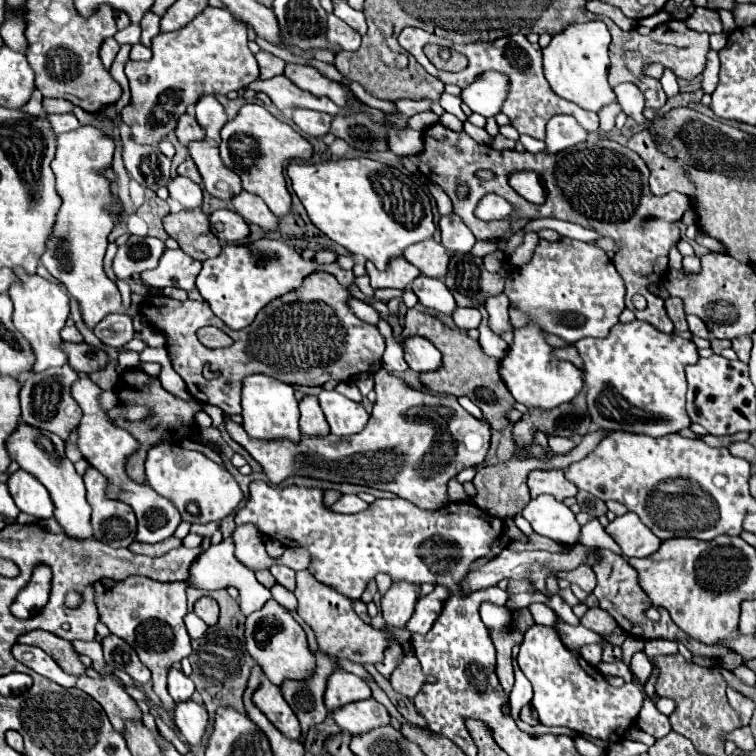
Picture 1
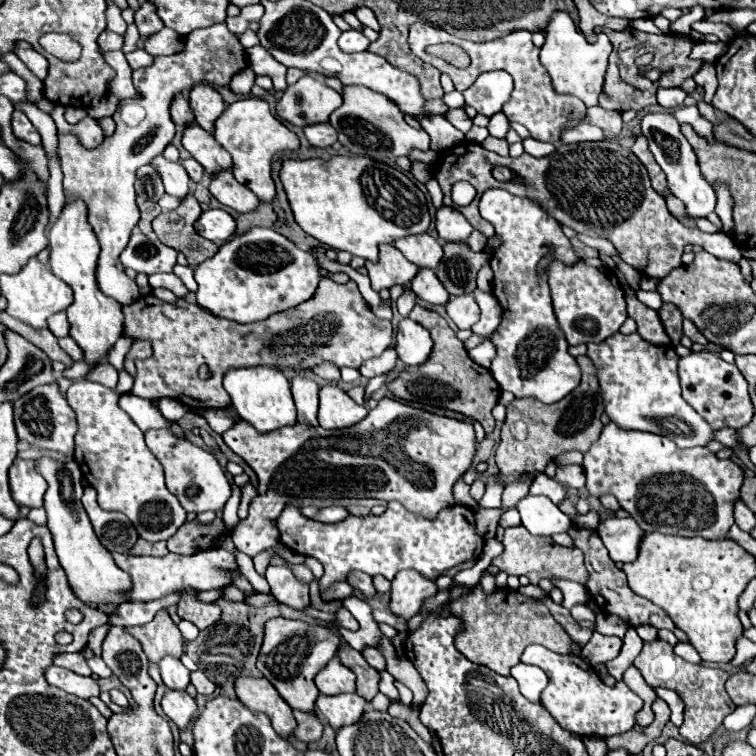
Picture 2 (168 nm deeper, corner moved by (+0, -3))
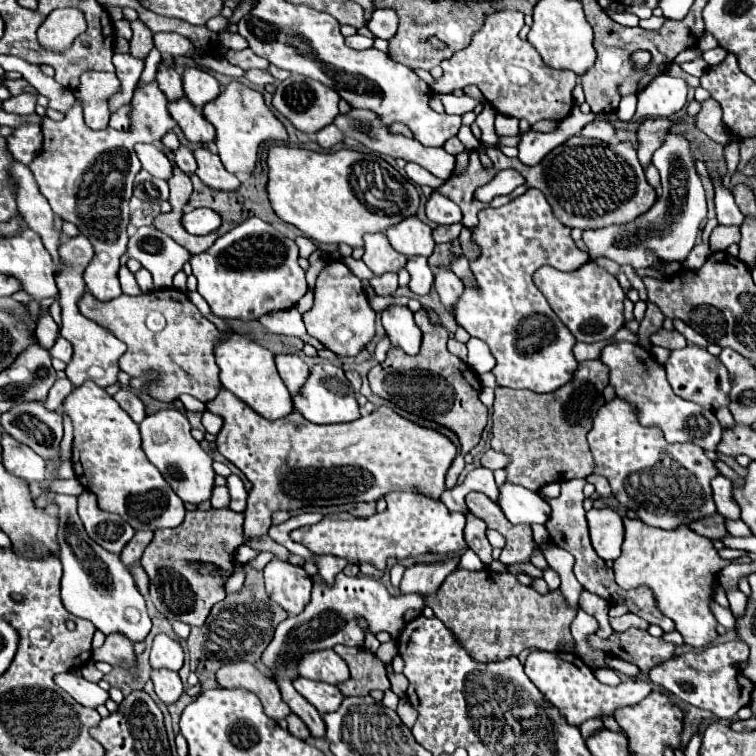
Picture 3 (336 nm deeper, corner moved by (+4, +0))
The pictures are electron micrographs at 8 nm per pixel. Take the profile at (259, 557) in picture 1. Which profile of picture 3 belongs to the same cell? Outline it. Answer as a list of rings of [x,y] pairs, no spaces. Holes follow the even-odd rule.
[[[222,388],[206,408],[224,420],[216,436],[218,452],[234,462],[252,482],[244,512],[244,536],[250,540],[260,538],[260,524],[268,524],[266,518],[276,510],[374,502],[392,490],[416,492],[438,500],[446,490],[446,472],[458,454],[456,444],[448,436],[414,424],[388,406],[336,426],[312,424],[296,410],[286,418],[268,422]]]

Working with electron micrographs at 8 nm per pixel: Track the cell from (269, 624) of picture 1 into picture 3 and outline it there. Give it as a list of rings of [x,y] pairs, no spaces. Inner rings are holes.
[[[338,574],[336,582],[332,586],[328,584],[314,584],[312,588],[312,600],[298,616],[288,616],[276,626],[274,638],[268,644],[268,648],[262,654],[262,664],[274,672],[274,680],[278,684],[278,690],[282,694],[282,700],[290,706],[294,714],[298,714],[304,724],[310,728],[312,736],[324,736],[326,724],[318,710],[302,698],[302,694],[296,694],[294,680],[298,678],[298,662],[304,654],[318,652],[332,648],[336,644],[348,644],[348,646],[360,646],[364,642],[364,632],[358,628],[356,618],[364,616],[368,622],[370,632],[378,634],[380,630],[390,632],[394,638],[400,636],[404,628],[404,612],[408,608],[424,608],[424,596],[422,594],[408,594],[408,596],[390,596],[388,590],[380,580],[368,578],[368,576],[356,576],[350,578],[346,574]]]

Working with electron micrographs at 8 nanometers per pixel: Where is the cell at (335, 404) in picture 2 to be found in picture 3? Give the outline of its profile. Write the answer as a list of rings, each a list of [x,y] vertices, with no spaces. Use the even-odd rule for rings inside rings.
[[[330,362],[316,364],[310,370],[304,390],[300,390],[300,394],[292,400],[294,400],[294,408],[300,410],[300,414],[308,422],[314,422],[314,424],[338,424],[338,422],[352,422],[352,420],[360,418],[360,406],[344,376],[344,370]]]

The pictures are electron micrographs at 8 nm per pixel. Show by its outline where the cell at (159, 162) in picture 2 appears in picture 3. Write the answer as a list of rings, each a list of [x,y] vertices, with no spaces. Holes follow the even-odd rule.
[[[140,144],[136,146],[138,160],[142,162],[142,168],[162,180],[168,180],[172,176],[172,162],[164,156],[164,152],[154,144]]]

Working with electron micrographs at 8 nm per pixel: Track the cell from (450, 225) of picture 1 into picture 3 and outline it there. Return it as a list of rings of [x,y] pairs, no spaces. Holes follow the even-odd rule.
[[[432,194],[428,204],[426,204],[426,216],[436,222],[436,224],[444,224],[444,226],[450,226],[450,224],[460,224],[462,222],[462,212],[460,208],[450,200],[450,198],[444,198],[442,194]]]

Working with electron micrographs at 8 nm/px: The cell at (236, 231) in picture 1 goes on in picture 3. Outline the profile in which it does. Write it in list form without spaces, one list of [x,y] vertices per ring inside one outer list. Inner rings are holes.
[[[194,208],[192,212],[186,212],[182,216],[182,226],[196,236],[206,236],[210,232],[216,232],[220,224],[222,224],[220,214],[210,208]]]

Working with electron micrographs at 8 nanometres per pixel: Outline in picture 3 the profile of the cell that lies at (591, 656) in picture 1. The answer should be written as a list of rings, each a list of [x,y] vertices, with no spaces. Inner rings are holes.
[[[584,590],[584,592],[580,594],[580,608],[598,620],[598,624],[600,624],[600,630],[596,632],[598,638],[608,640],[608,638],[614,634],[614,630],[612,630],[612,626],[610,626],[608,615],[610,608],[609,602],[602,600],[600,596],[596,596],[596,594],[592,594],[592,592],[586,592],[586,590]]]

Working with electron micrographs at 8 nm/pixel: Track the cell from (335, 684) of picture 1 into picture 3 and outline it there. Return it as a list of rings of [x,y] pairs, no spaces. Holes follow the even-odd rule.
[[[334,650],[306,654],[298,664],[298,674],[304,678],[334,684],[334,686],[338,686],[350,678],[348,664]]]

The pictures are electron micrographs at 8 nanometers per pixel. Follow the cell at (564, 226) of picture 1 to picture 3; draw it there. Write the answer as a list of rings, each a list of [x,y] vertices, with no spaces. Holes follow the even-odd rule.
[[[668,130],[664,136],[664,144],[654,152],[652,164],[658,168],[660,178],[662,178],[662,196],[658,198],[656,206],[652,206],[652,210],[648,210],[646,214],[642,214],[640,218],[636,218],[634,224],[628,226],[608,226],[608,230],[600,228],[600,230],[586,230],[582,234],[584,244],[588,246],[588,254],[592,260],[608,256],[610,260],[618,262],[618,264],[630,264],[634,268],[648,268],[656,262],[682,262],[688,252],[692,250],[696,236],[698,236],[698,226],[700,222],[706,218],[706,196],[704,196],[704,188],[702,188],[702,180],[696,174],[696,158],[694,158],[694,148],[692,144],[678,132]]]

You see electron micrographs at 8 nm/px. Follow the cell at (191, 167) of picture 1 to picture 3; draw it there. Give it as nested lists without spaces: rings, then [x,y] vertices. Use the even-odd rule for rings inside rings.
[[[180,146],[176,152],[174,152],[174,162],[176,162],[176,166],[182,170],[182,172],[186,172],[186,174],[194,174],[196,172],[196,158],[194,158],[194,154],[186,148],[186,146]]]

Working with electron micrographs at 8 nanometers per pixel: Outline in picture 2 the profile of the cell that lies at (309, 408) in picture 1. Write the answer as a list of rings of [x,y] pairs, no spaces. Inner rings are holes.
[[[296,375],[290,379],[290,387],[292,387],[292,395],[294,395],[294,403],[298,409],[298,421],[316,427],[318,419],[318,385],[314,379],[310,377],[302,377]]]

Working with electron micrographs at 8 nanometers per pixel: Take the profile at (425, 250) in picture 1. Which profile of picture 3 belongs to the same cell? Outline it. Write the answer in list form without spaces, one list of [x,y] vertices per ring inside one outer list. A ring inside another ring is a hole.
[[[406,218],[400,226],[392,226],[386,230],[390,244],[404,256],[430,256],[434,252],[434,238],[430,226],[420,222],[418,218]]]

